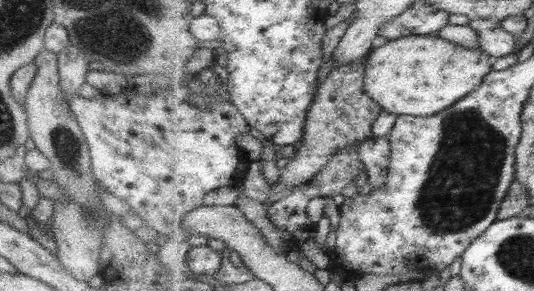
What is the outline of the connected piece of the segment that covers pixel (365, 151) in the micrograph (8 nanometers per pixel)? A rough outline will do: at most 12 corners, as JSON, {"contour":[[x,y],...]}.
{"contour":[[388,137],[360,144],[373,190],[386,186],[391,150]]}

